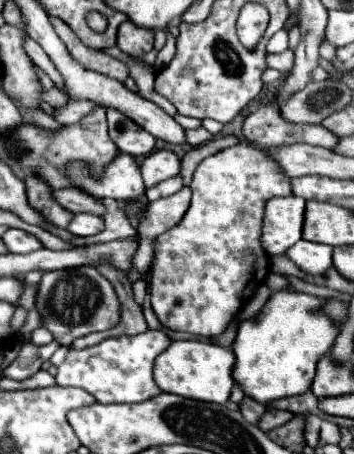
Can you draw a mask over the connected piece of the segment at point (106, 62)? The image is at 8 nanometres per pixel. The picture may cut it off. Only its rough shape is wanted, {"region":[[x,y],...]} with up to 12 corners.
{"region":[[52,18],[56,34],[88,70],[124,82],[128,66],[104,52],[84,46],[62,22]]}

